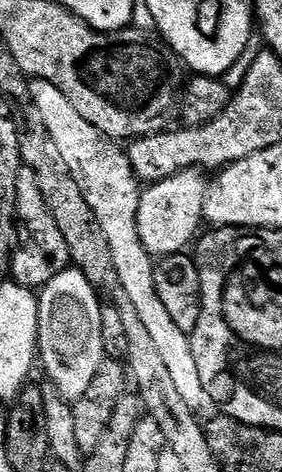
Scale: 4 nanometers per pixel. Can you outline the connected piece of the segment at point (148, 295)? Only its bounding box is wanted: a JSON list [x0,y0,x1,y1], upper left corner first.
[29,80,207,410]

